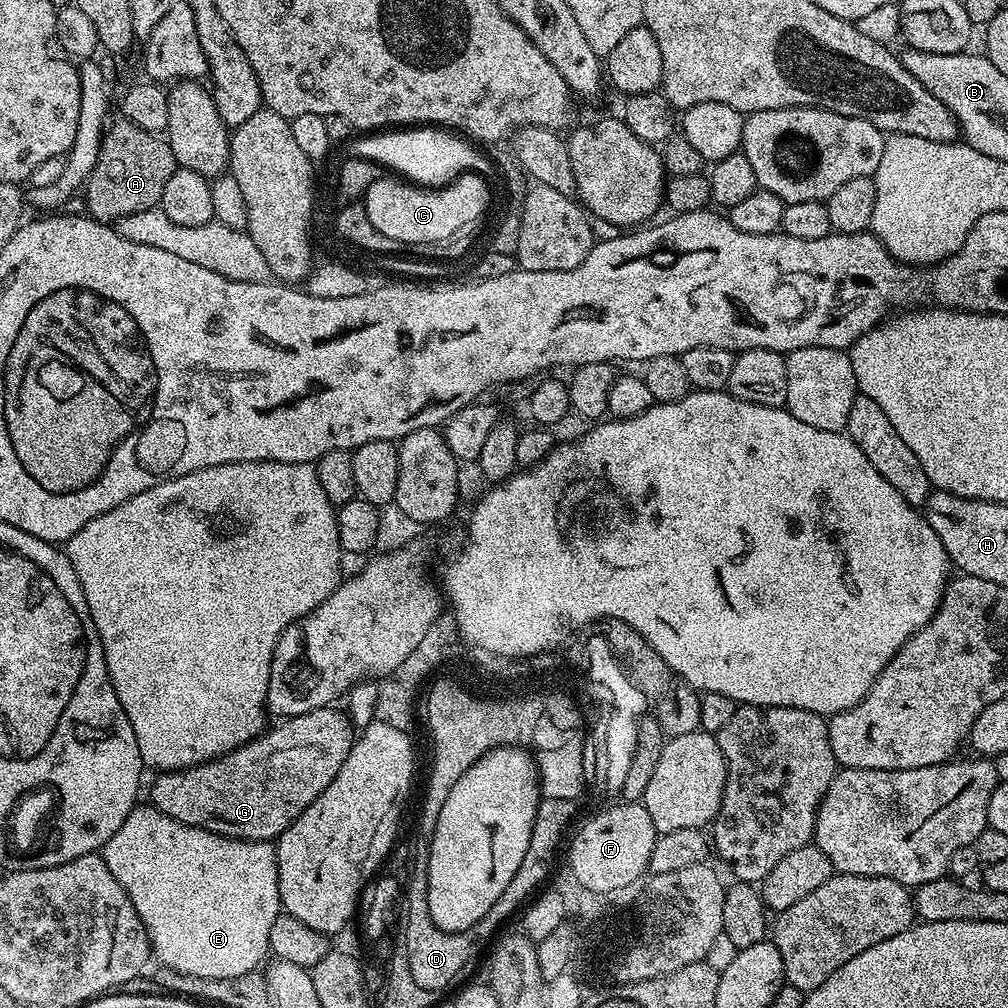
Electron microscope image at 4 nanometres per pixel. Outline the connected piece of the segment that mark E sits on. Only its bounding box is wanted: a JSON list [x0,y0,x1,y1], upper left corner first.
[102,802,282,978]

